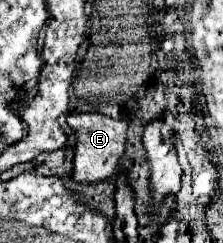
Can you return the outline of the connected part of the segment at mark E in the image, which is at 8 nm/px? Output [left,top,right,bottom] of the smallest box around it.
[67,114,127,184]

